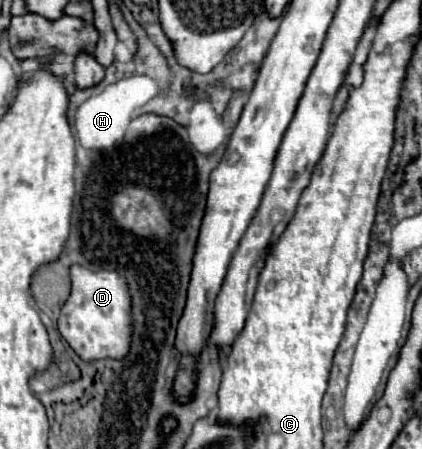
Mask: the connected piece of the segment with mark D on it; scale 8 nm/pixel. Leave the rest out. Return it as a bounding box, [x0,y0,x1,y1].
[58,266,132,362]

